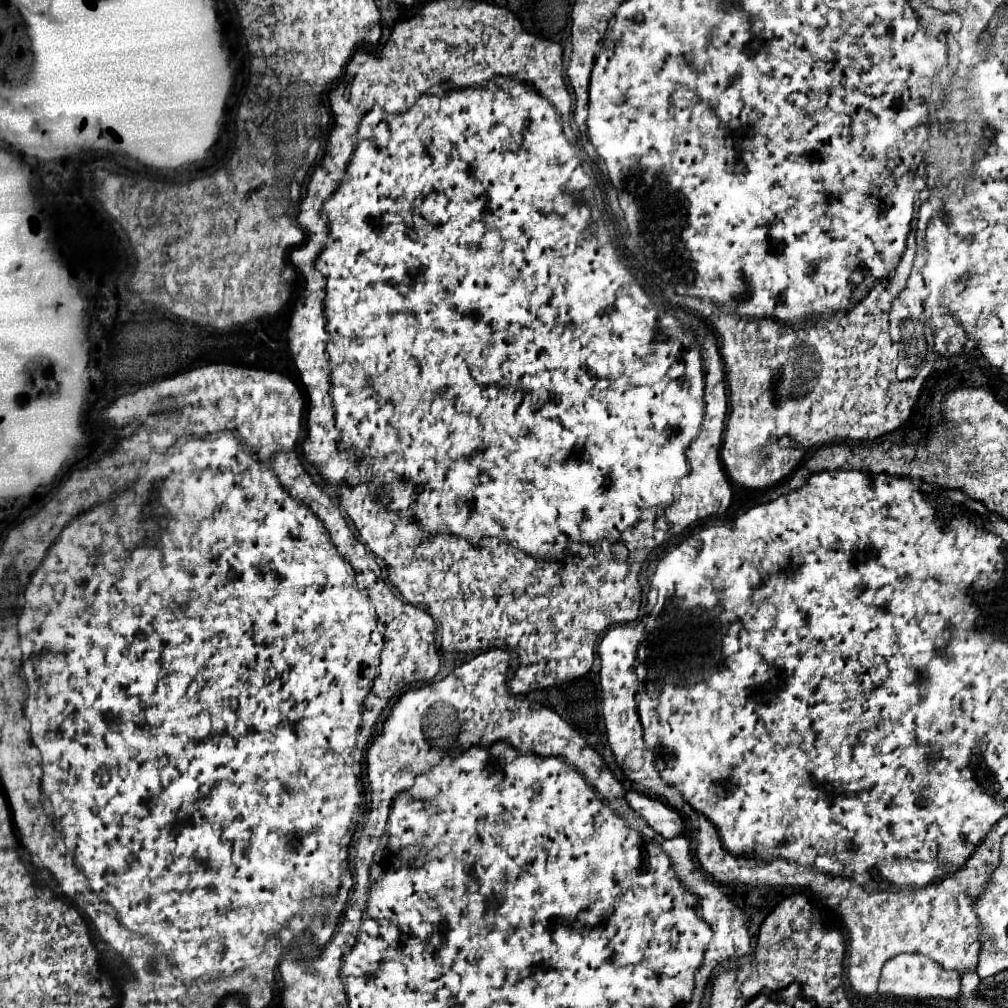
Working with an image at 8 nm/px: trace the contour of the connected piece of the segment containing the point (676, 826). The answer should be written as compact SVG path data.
M629 792L627 802L663 838L669 840L669 838L681 836L685 832L685 822L681 818L681 814L677 810L673 810L671 806L667 806L665 802L661 802L657 798L649 798L641 792Z

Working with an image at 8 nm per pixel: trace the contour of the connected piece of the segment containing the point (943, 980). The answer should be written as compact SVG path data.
M899 954L899 956L885 962L883 972L881 972L881 980L879 980L879 994L899 996L899 998L957 1000L961 994L961 974L941 968L935 960L931 960L923 954Z

